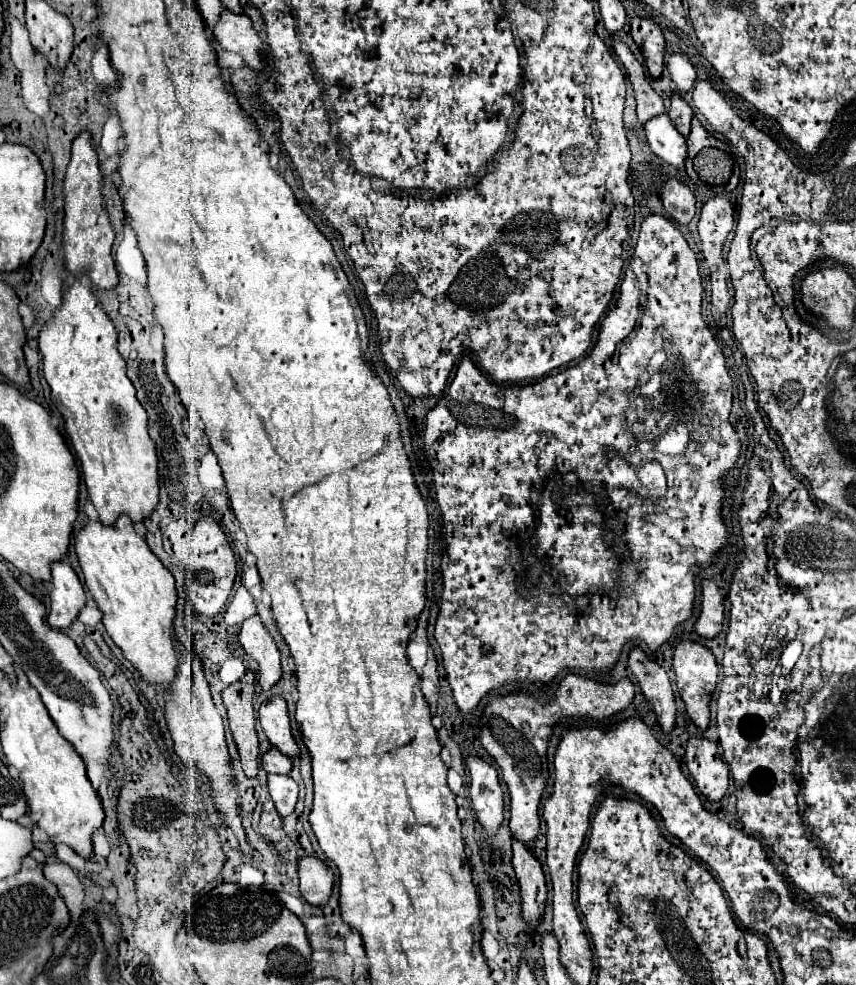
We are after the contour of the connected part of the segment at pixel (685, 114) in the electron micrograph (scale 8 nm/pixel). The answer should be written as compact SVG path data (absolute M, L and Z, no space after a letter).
M673 95L671 99L671 109L667 111L669 119L673 121L675 129L679 129L679 133L683 133L685 137L689 135L689 129L691 129L691 119L693 119L693 109L679 97L679 95Z

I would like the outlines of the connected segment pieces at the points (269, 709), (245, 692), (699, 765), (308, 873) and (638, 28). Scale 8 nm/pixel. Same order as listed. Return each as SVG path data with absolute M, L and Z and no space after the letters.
M273 695L267 703L263 703L259 707L259 721L273 747L277 747L281 753L287 753L289 757L299 757L299 747L291 735L287 703L283 697Z
M247 671L245 677L223 691L223 703L227 707L229 727L239 749L243 763L243 773L247 777L257 777L259 773L259 741L255 733L255 673Z
M691 737L685 763L701 795L709 801L721 801L729 785L729 767L717 753L717 745L705 737Z
M315 855L299 857L299 889L307 903L313 907L323 907L329 901L333 889L333 871Z
M635 17L631 21L631 37L643 51L651 77L659 79L663 73L663 55L665 55L665 39L661 27L651 19Z

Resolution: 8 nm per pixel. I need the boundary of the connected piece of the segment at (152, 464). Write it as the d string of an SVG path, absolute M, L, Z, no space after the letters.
M87 275L65 285L61 307L39 333L39 351L43 355L43 373L51 387L51 401L63 415L65 433L81 461L89 499L95 505L101 523L113 525L121 515L127 515L133 523L145 521L159 503L157 451L147 433L147 413L135 397L135 387L125 373L125 361L117 351L115 325L111 325L111 319L93 295L93 285Z

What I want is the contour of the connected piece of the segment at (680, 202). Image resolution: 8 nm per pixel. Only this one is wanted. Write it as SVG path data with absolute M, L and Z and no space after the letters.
M669 179L665 183L661 201L671 219L679 225L687 225L695 217L695 195L685 183L677 179Z

